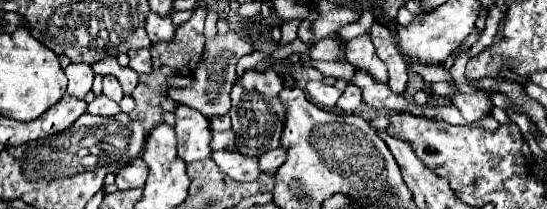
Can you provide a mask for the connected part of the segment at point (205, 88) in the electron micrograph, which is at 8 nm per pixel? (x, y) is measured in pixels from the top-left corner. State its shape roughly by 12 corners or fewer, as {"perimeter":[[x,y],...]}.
{"perimeter":[[236,33],[206,41],[192,85],[168,97],[204,117],[230,113],[236,63],[254,51]]}

